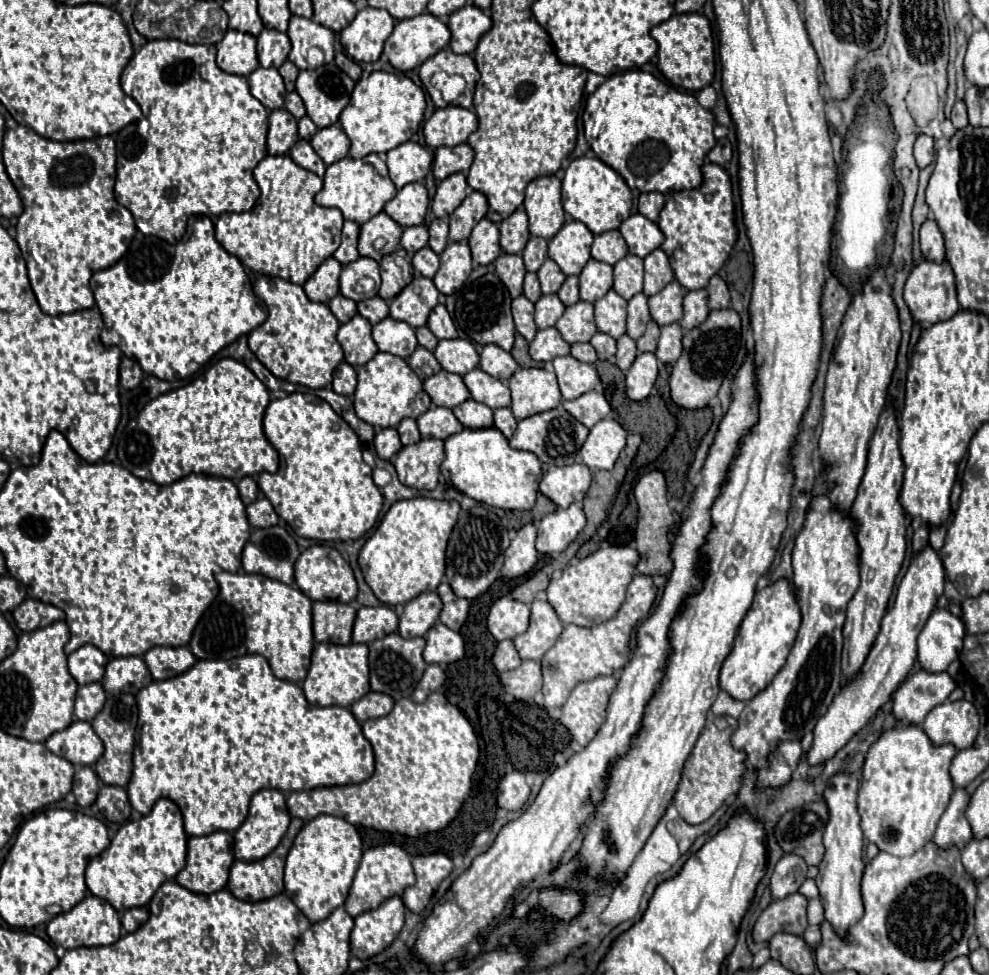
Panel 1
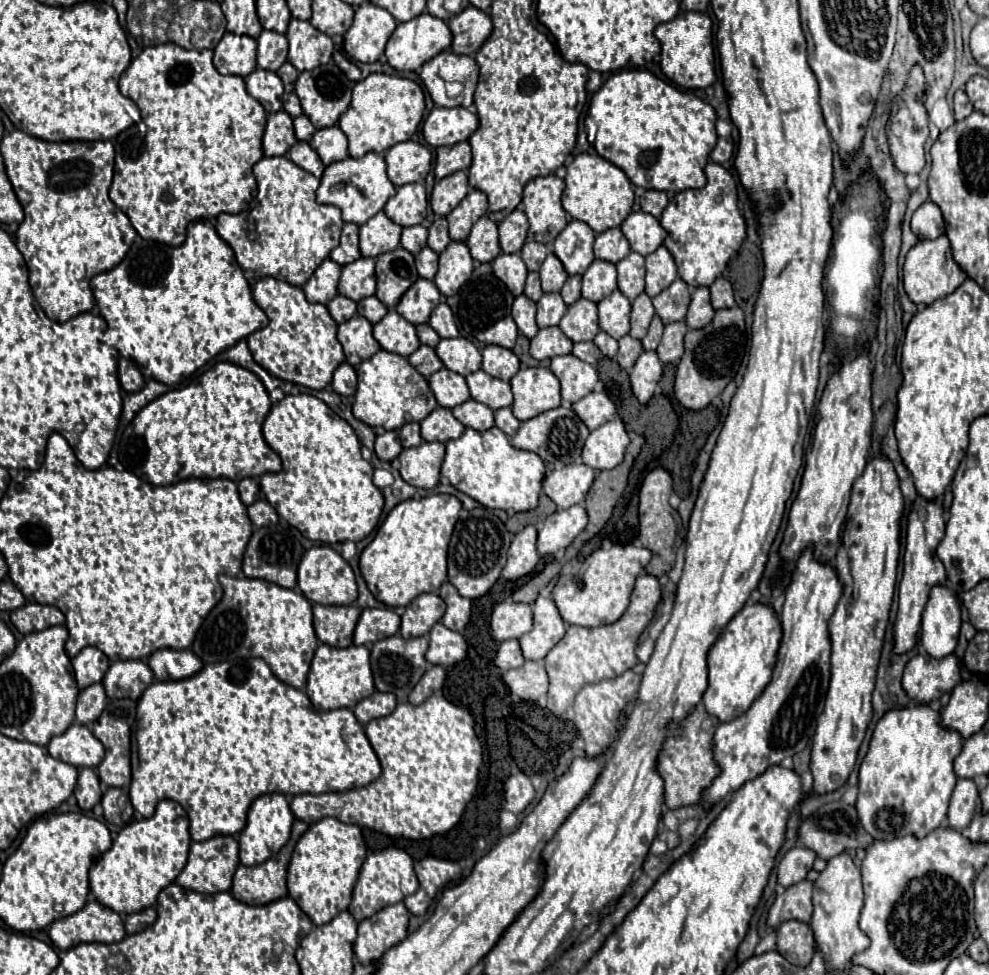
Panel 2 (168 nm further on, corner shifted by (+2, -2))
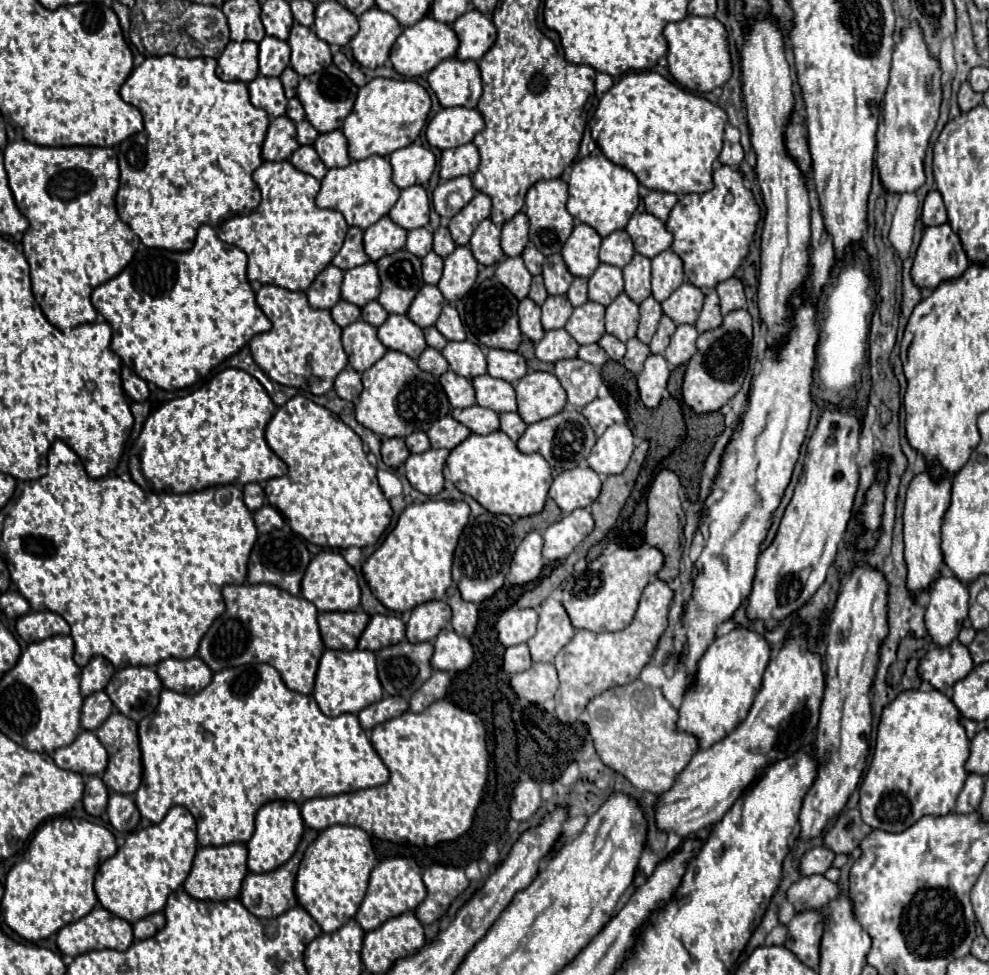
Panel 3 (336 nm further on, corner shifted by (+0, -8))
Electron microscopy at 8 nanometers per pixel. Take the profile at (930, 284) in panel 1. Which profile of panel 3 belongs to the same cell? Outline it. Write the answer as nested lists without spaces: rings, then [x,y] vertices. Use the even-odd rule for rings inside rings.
[[[944,223],[924,231],[914,257],[912,279],[920,289],[934,289],[946,279],[960,277],[968,265],[970,261],[960,243],[960,237],[948,223]]]

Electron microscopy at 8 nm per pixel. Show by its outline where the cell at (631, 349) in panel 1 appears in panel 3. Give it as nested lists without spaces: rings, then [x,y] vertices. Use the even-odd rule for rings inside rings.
[[[634,337],[634,339],[630,339],[630,341],[626,343],[626,349],[628,349],[628,351],[626,351],[624,361],[622,361],[624,367],[626,367],[628,371],[632,371],[632,373],[640,373],[646,357],[650,355],[648,345],[644,345],[642,341],[638,341],[638,339]]]

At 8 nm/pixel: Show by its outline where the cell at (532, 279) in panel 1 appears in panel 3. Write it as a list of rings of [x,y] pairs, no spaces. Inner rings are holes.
[[[534,277],[532,279],[532,287],[530,287],[530,295],[528,295],[532,301],[536,301],[538,305],[542,305],[544,301],[546,301],[546,297],[548,297],[548,293],[546,293],[546,289],[544,289],[544,281],[542,281],[542,277]]]

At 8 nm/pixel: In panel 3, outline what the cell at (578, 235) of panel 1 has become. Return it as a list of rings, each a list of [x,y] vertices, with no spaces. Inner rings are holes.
[[[578,223],[568,237],[562,257],[568,265],[568,271],[574,277],[590,277],[596,267],[600,265],[598,249],[600,249],[600,235],[586,223]]]

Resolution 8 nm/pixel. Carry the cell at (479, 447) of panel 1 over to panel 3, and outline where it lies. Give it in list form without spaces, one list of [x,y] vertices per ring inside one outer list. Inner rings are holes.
[[[494,431],[490,435],[472,433],[454,447],[446,459],[444,477],[452,481],[458,491],[474,497],[490,513],[530,517],[544,509],[552,483],[552,469],[540,453],[526,455],[518,451],[516,443],[504,431]]]

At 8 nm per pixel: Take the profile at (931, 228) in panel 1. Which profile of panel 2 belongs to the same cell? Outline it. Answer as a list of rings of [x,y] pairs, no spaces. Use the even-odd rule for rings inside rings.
[[[930,201],[920,205],[918,211],[912,215],[912,231],[920,241],[932,241],[944,235],[944,219],[940,209]]]

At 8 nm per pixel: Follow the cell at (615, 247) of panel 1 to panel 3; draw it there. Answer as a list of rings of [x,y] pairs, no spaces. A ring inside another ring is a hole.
[[[624,229],[614,231],[602,239],[602,247],[600,247],[602,263],[614,265],[614,267],[624,267],[630,263],[632,257],[634,257],[634,245],[632,245],[630,235]]]

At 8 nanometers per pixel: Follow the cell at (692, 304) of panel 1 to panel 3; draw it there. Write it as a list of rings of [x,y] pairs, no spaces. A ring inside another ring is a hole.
[[[710,291],[704,299],[704,307],[702,307],[700,317],[698,317],[694,327],[698,329],[698,333],[704,333],[710,329],[716,329],[720,323],[722,323],[722,313],[720,313],[718,295],[716,295],[716,291]]]

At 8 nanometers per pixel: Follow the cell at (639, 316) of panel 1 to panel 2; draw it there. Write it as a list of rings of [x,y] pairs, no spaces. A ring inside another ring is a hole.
[[[646,293],[638,295],[632,301],[632,315],[630,315],[630,337],[634,339],[642,339],[648,331],[648,325],[654,317],[654,307],[652,301]]]

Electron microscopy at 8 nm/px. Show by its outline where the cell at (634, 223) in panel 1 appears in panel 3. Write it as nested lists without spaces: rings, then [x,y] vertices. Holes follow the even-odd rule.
[[[634,213],[626,225],[626,231],[634,241],[634,249],[650,259],[672,245],[672,233],[658,217],[650,213]]]

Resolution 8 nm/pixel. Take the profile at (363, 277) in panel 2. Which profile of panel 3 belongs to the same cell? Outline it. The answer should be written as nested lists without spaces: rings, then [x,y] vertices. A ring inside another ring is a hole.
[[[374,261],[344,271],[344,283],[342,283],[344,301],[364,307],[368,301],[378,299],[378,295],[380,295],[380,277]]]

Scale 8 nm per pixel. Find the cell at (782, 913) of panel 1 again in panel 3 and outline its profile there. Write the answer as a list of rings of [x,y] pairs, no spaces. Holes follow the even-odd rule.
[[[808,875],[788,889],[788,901],[796,907],[796,911],[822,909],[830,899],[836,899],[838,893],[838,885],[828,881],[824,875]]]

